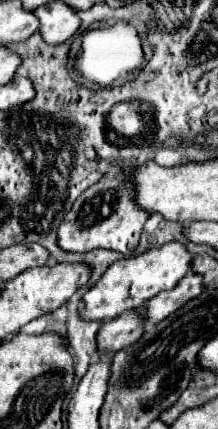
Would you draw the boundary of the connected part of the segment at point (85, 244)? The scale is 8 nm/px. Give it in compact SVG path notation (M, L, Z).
M124 171L116 177L104 177L100 183L88 187L66 213L58 227L58 247L68 253L88 253L92 249L112 249L124 255L132 255L138 245L142 225L148 215L134 203L134 185L124 177Z

